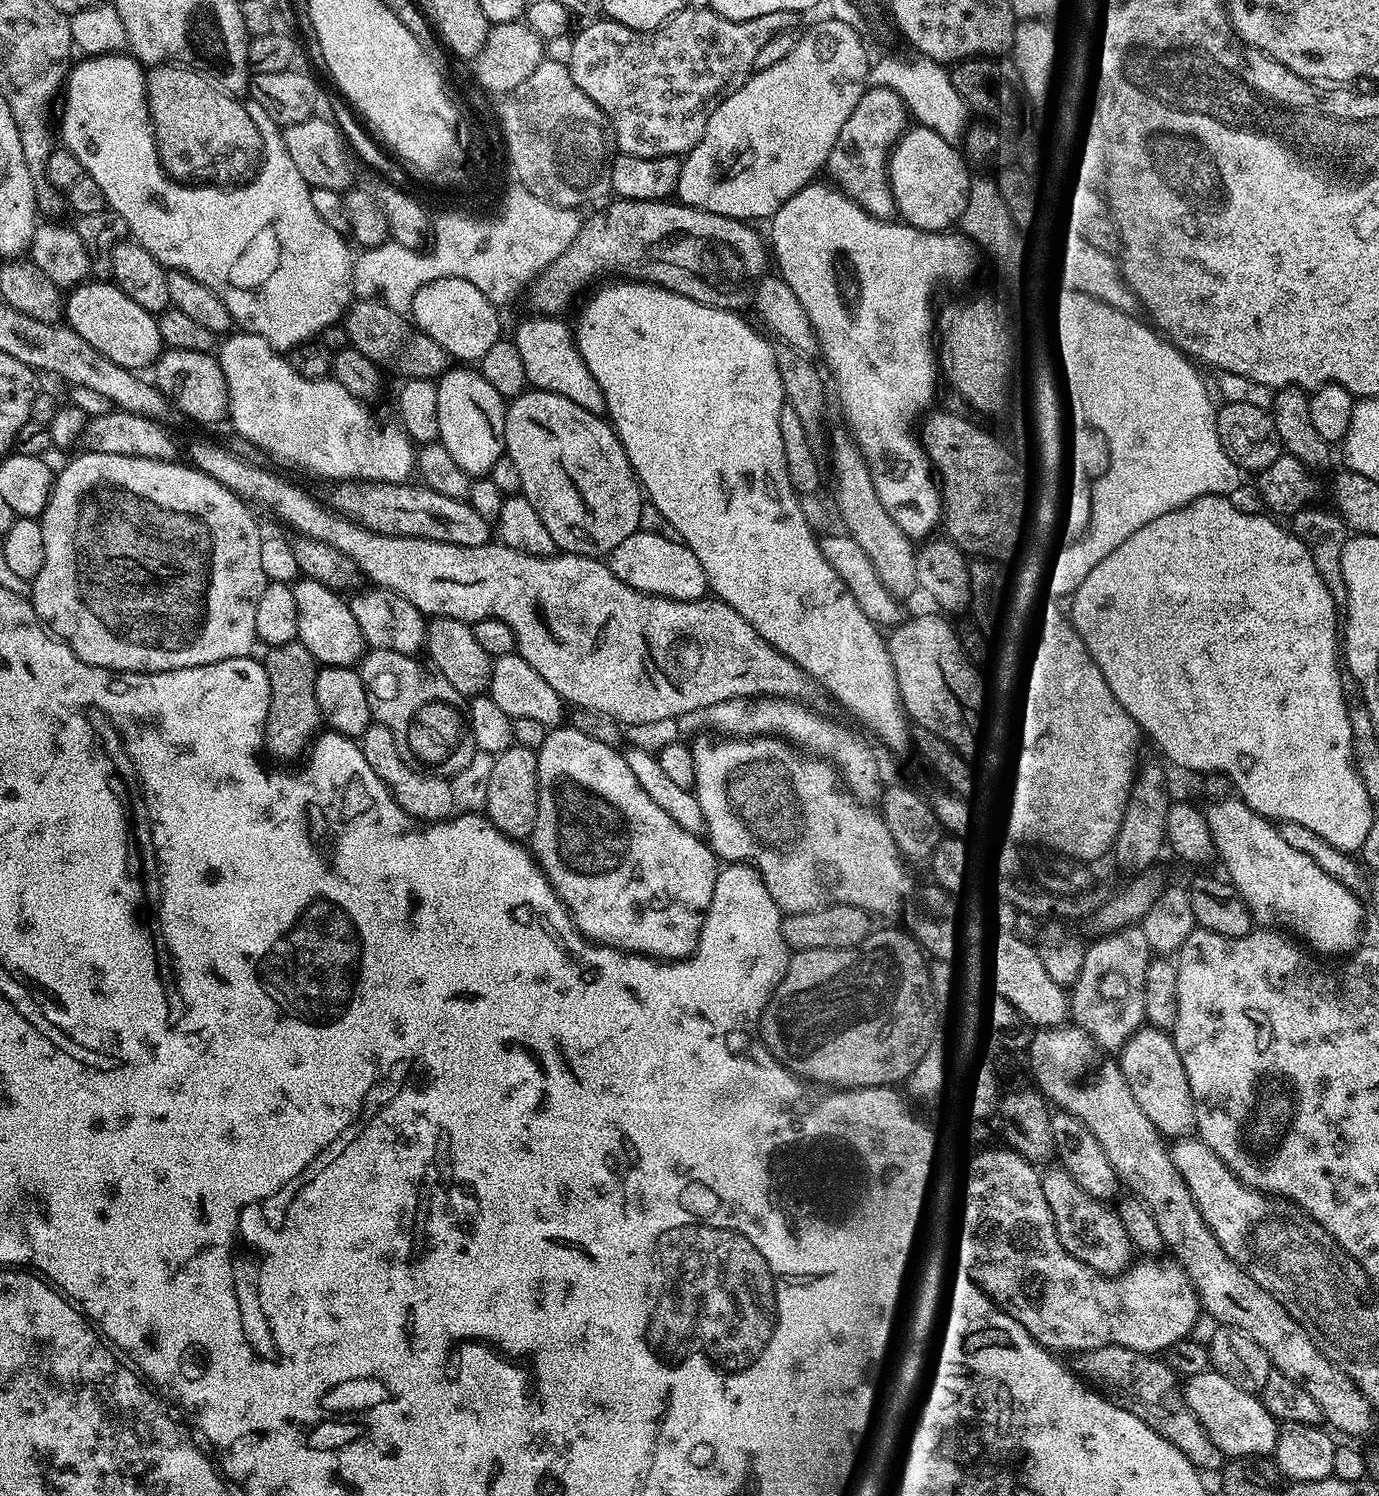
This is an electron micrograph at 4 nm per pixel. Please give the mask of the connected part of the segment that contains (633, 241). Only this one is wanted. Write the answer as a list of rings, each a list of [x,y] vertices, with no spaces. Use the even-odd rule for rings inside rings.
[[[613,199],[609,208],[596,212],[581,223],[578,234],[570,246],[549,268],[544,269],[535,281],[536,300],[548,314],[560,314],[568,299],[575,294],[580,284],[598,272],[610,270],[621,272],[624,278],[637,282],[656,284],[659,288],[682,294],[702,306],[743,309],[743,304],[750,300],[750,289],[765,275],[764,267],[770,264],[766,251],[766,240],[755,232],[751,223],[724,216],[721,212],[708,212],[705,208],[693,208],[690,204],[671,202],[667,199],[634,200]]]

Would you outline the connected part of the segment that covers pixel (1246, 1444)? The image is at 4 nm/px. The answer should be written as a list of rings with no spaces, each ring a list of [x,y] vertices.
[[[1209,1371],[1208,1389],[1204,1392],[1203,1412],[1210,1423],[1224,1434],[1228,1449],[1237,1448],[1244,1456],[1251,1458],[1268,1458],[1275,1453],[1276,1447],[1281,1443],[1280,1428],[1272,1417],[1272,1412],[1255,1396],[1255,1391],[1247,1392],[1236,1385],[1235,1379],[1222,1376],[1218,1372]]]

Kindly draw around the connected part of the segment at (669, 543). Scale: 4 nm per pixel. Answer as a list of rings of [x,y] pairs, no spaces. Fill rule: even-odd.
[[[638,530],[626,538],[626,542],[618,542],[614,550],[607,557],[606,563],[619,580],[626,582],[626,586],[634,586],[634,590],[648,592],[652,596],[668,596],[672,600],[703,600],[709,591],[708,580],[704,577],[700,563],[689,548],[679,539],[671,535],[659,536],[656,532]]]

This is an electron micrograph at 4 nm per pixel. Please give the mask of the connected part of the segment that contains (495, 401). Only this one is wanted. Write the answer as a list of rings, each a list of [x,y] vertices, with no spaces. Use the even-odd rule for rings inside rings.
[[[452,366],[445,371],[444,375],[436,380],[438,386],[438,430],[440,431],[439,444],[446,446],[446,451],[454,457],[454,462],[458,462],[458,466],[462,466],[462,470],[466,470],[466,474],[473,478],[484,478],[491,473],[494,462],[498,462],[498,458],[502,454],[502,440],[492,429],[492,424],[488,420],[503,421],[506,411],[505,397],[498,394],[498,390],[494,390],[494,386],[490,386],[490,382],[486,382],[486,378],[472,366]]]

